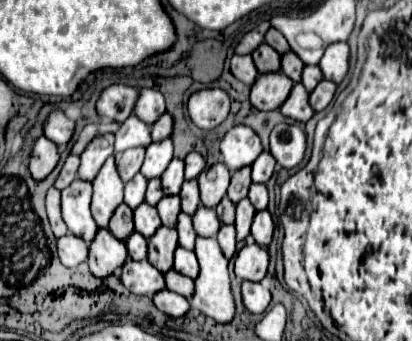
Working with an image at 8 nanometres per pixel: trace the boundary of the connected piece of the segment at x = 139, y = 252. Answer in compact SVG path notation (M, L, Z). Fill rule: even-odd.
M134 232L130 238L128 238L128 244L126 244L128 252L130 252L130 258L134 260L146 260L148 256L148 242L144 236L140 236L138 232Z

